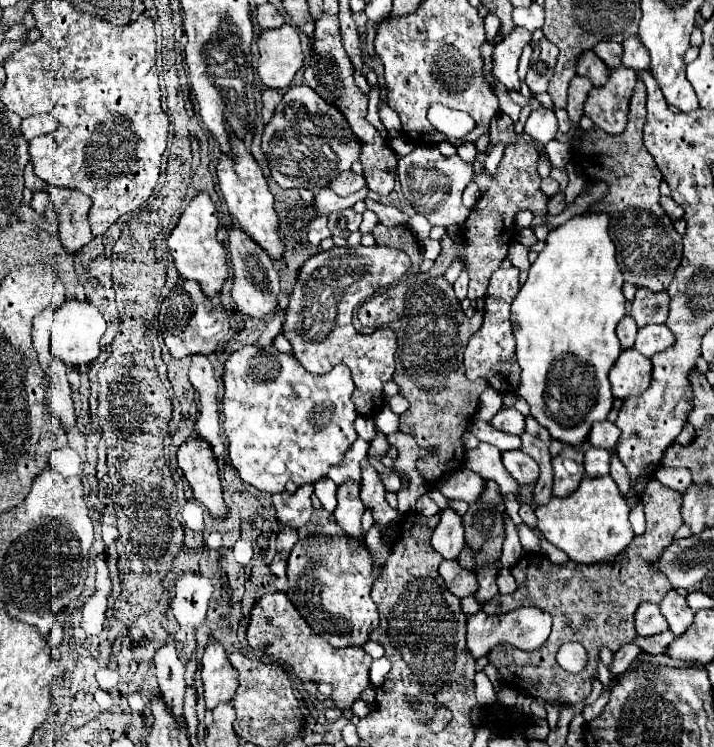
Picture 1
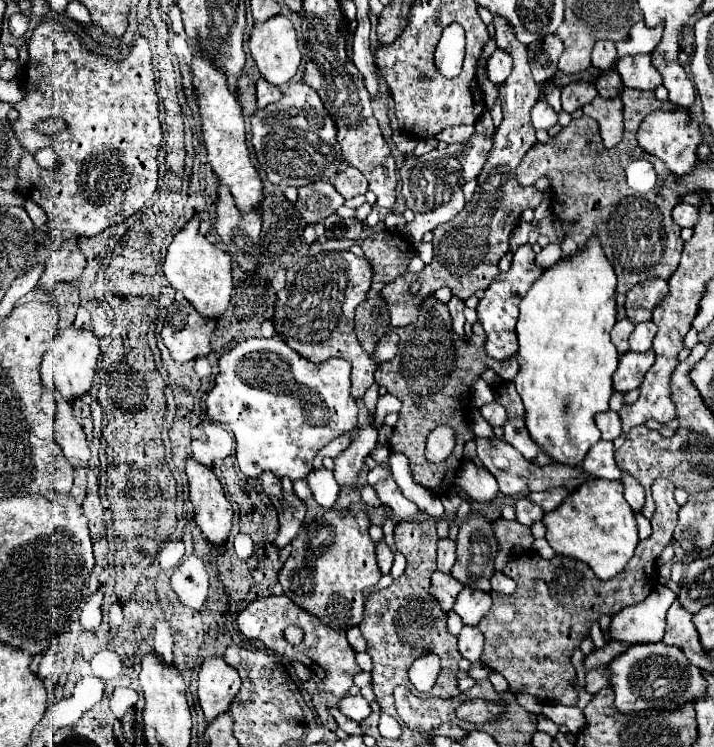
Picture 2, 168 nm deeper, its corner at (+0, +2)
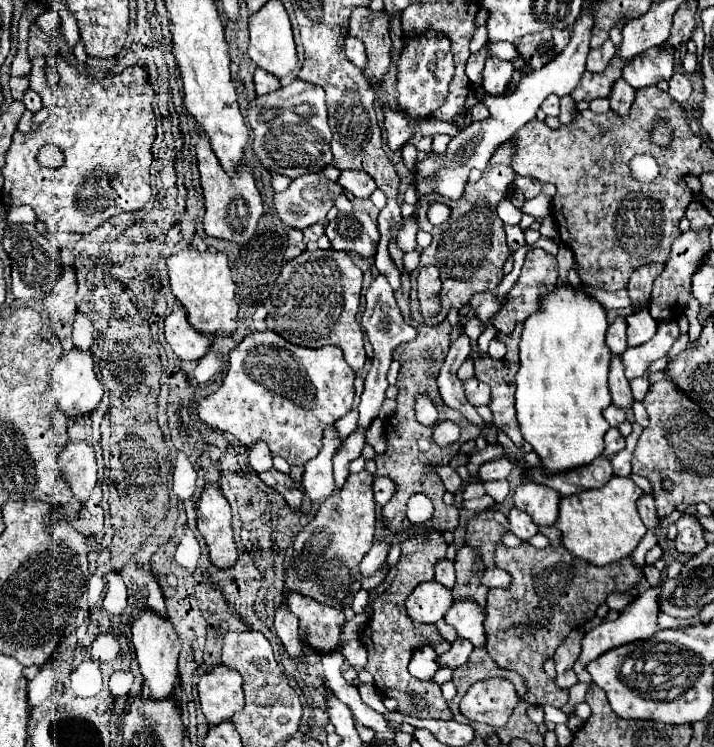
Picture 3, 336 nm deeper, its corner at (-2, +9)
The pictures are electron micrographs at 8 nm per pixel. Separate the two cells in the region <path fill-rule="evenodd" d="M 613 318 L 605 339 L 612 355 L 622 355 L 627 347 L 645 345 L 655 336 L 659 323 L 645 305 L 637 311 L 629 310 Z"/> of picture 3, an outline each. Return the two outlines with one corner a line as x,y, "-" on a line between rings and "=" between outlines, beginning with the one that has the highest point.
645,305
637,311
629,310
625,312
625,322
627,324
628,347
645,345
649,340
652,340
659,323
659,321
653,319
=
621,313
613,317
614,321
608,325
605,343
612,355
622,355
627,350
627,324
625,314

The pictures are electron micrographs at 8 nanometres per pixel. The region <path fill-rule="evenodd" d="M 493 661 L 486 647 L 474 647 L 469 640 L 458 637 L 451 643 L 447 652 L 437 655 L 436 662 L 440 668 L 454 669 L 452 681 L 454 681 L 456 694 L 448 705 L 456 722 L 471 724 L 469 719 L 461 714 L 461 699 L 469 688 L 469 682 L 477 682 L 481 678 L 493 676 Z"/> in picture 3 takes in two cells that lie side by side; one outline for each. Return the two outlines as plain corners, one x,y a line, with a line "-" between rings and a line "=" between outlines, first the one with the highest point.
457,637
451,643
447,652
442,652
437,655
436,662
440,668
455,669
466,664
472,652
474,652
474,644
469,643
469,640
=
474,647
474,652
467,659
467,663
455,668
452,675
456,694
448,702
449,709
453,712
456,722
471,724
469,719
460,711
460,702
469,688
469,682
477,682
481,678
491,678
493,676
493,659
489,656
486,647

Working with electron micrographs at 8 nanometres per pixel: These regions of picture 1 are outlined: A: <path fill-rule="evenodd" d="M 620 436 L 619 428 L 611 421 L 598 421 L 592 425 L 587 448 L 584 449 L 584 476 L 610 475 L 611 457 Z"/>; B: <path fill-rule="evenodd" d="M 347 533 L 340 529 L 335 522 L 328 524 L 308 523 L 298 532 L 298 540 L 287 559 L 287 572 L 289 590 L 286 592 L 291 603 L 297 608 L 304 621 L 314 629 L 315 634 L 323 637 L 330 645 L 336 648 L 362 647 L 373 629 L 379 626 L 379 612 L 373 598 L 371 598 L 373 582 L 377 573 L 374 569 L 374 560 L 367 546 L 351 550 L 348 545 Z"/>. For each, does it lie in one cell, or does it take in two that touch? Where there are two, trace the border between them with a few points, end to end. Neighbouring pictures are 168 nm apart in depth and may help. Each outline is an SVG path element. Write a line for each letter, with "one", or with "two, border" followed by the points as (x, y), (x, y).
A: two, border (587, 446), (606, 448), (612, 453)
B: one

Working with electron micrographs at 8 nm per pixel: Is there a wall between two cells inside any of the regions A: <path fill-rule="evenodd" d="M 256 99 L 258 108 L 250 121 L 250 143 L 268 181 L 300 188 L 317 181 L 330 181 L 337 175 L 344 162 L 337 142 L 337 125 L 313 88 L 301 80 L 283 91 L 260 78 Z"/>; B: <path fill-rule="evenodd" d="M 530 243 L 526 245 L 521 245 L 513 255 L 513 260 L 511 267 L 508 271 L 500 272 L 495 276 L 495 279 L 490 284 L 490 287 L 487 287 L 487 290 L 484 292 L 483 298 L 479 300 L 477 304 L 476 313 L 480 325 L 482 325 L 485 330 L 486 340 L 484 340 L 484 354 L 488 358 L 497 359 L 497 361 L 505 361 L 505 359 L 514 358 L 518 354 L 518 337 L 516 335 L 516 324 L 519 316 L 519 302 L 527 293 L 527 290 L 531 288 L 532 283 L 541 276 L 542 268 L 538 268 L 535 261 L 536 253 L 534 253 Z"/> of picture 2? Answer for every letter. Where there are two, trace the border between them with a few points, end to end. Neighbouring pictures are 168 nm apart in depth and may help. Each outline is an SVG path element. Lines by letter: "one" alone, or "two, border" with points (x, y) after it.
A: two, border (283, 91), (276, 101), (265, 107), (258, 108)
B: one

